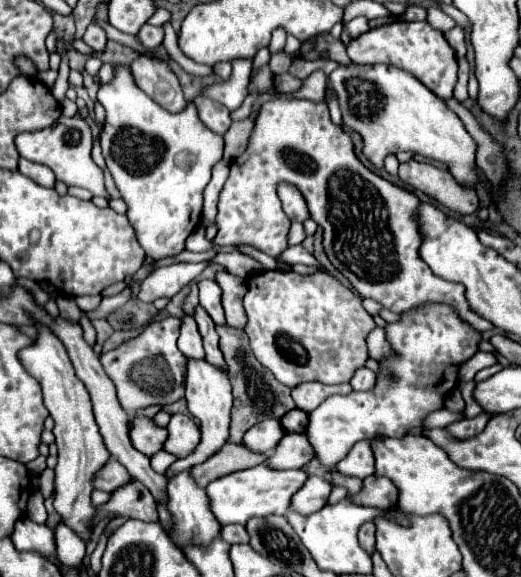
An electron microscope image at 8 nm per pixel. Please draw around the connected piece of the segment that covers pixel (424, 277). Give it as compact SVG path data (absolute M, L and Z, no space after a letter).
M275 97L275 99L271 99L271 103L263 103L263 109L261 109L261 113L259 113L259 117L257 117L257 121L255 121L253 133L251 133L251 137L249 137L247 149L245 149L245 153L237 159L237 163L231 163L229 179L227 179L223 191L221 191L221 197L219 197L219 213L217 213L217 221L215 221L215 225L217 225L217 237L213 239L213 243L217 243L217 245L251 245L251 247L255 247L255 249L259 249L259 251L263 251L263 253L267 253L267 255L271 255L271 257L277 257L283 249L287 249L289 219L287 219L287 215L283 213L281 201L279 201L277 191L275 191L275 185L277 185L279 181L287 181L287 183L295 185L295 187L303 193L303 197L305 197L305 201L307 201L307 205L309 205L311 217L323 227L325 253L327 253L329 261L333 263L333 267L335 267L343 277L349 279L349 283L353 285L353 289L355 289L361 297L375 299L375 301L381 303L385 309L395 311L395 313L405 313L405 311L417 309L417 307L421 307L421 305L425 305L425 303L443 303L443 305L453 307L453 311L455 311L465 323L469 323L475 331L489 331L489 329L493 329L493 325L491 325L487 319L477 317L477 315L469 309L467 299L465 299L465 289L463 289L463 285L459 285L459 283L449 283L449 281L445 281L445 279L439 279L439 277L429 269L429 265L421 259L419 247L421 247L421 241L423 241L423 239L421 239L421 229L419 229L419 223L417 223L421 199L419 199L417 195L413 195L413 193L409 193L409 191L405 191L405 189L399 189L397 185L385 181L383 177L375 175L373 171L365 169L365 167L361 165L361 161L355 157L355 153L353 153L351 137L349 137L343 129L339 129L337 125L331 123L327 109L329 109L327 103L315 103L315 101L309 101L309 99L283 99L283 97Z

